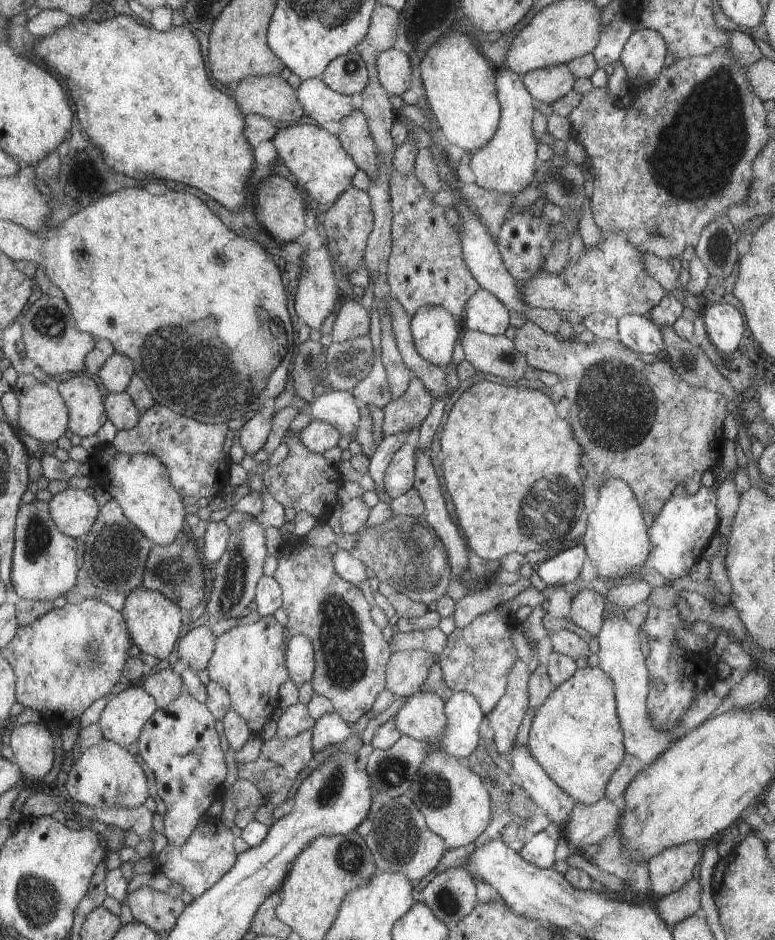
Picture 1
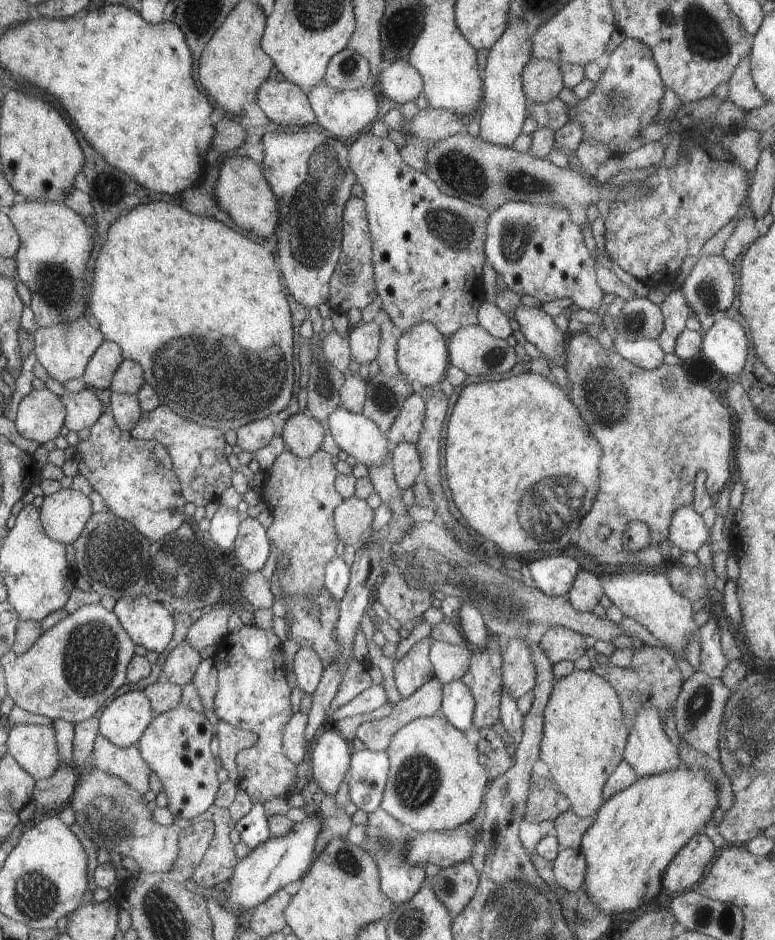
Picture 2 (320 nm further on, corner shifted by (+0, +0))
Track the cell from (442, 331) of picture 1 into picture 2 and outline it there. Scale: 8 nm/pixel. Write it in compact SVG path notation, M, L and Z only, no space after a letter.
M421 322L404 331L397 340L397 365L400 376L404 377L415 389L434 389L446 376L450 366L447 338L431 322Z

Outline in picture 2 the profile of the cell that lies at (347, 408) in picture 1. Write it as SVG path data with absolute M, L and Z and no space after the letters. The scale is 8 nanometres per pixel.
M340 406L328 417L327 424L327 431L334 437L340 450L354 456L357 462L362 462L368 469L381 465L389 457L392 446L386 434L375 422L372 422L372 419L366 418L361 412L353 413Z

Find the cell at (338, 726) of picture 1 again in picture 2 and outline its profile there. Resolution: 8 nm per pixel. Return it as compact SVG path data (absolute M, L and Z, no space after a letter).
M328 728L312 745L309 754L311 776L318 788L334 797L347 777L351 758L351 743L334 728Z

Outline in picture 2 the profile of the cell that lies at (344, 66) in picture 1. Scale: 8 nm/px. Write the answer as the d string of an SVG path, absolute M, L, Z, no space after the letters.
M347 46L331 58L323 83L339 91L369 86L372 83L369 62Z

